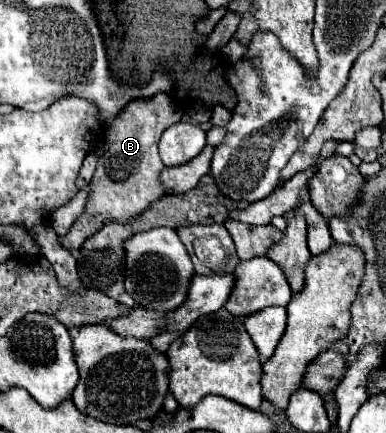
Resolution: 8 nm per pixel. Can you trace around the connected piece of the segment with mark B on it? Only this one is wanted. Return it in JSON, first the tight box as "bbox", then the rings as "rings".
{"bbox":[60,93,182,251],"rings":[[[156,93],[148,99],[134,99],[122,107],[122,111],[114,117],[108,129],[108,149],[98,159],[96,173],[92,177],[92,191],[88,195],[88,203],[84,213],[74,221],[70,231],[60,239],[60,245],[68,251],[80,249],[82,241],[96,233],[106,221],[130,221],[134,215],[142,213],[150,201],[162,197],[162,187],[158,181],[158,173],[164,169],[162,159],[158,155],[160,133],[172,123],[182,119],[182,109],[176,107],[166,93]]]}

